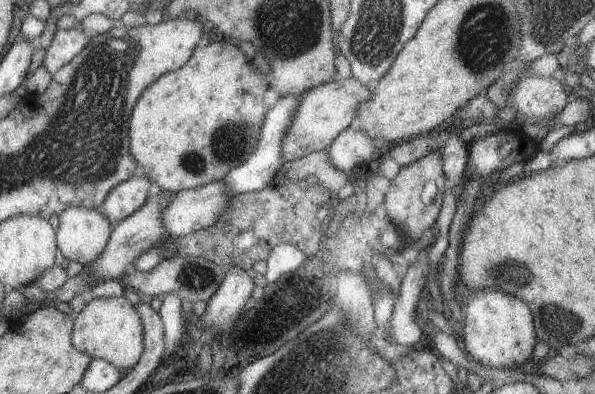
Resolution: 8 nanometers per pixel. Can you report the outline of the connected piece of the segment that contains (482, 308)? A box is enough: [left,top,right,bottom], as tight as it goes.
[462,289,536,369]

